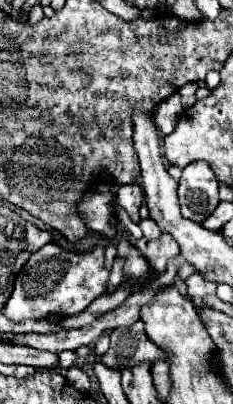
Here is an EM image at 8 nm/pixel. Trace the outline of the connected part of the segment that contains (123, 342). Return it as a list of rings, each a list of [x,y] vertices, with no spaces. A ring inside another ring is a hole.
[[[138,320],[128,328],[116,328],[110,332],[110,350],[102,356],[104,364],[116,370],[122,368],[132,368],[138,362],[156,362],[156,360],[164,360],[166,352],[154,344],[152,340],[148,340],[146,332],[144,332],[144,322]]]

